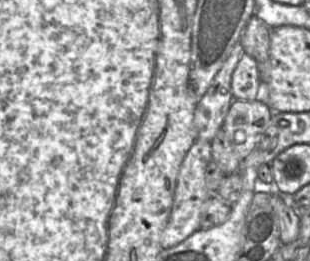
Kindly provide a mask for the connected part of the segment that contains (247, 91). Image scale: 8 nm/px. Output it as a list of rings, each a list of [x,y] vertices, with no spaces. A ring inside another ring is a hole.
[[[244,52],[232,74],[231,92],[234,99],[242,101],[258,100],[263,95],[257,63]]]

